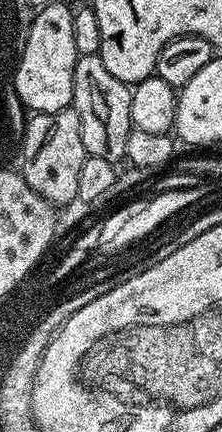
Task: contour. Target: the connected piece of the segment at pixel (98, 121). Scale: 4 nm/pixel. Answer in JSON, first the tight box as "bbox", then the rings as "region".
{"bbox":[73,54,132,164],"region":[[[80,54],[73,72],[73,108],[81,120],[81,140],[90,156],[119,164],[127,157],[127,138],[132,132],[129,104],[131,90],[128,83],[112,76],[98,54]]]}

